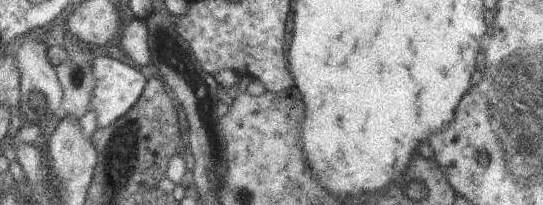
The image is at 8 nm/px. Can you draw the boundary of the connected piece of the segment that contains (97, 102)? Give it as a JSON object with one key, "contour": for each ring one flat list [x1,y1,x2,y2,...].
{"contour":[[107,54,97,55,91,61,91,71,94,76,94,85,89,99,88,111,96,113,96,127,105,128,121,118,142,95,146,79,134,66,126,61,118,61]]}

